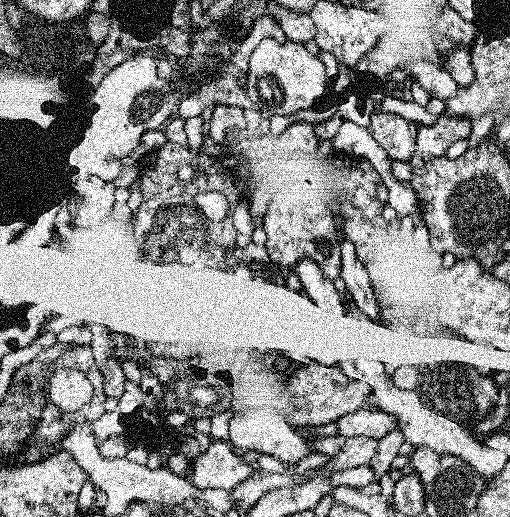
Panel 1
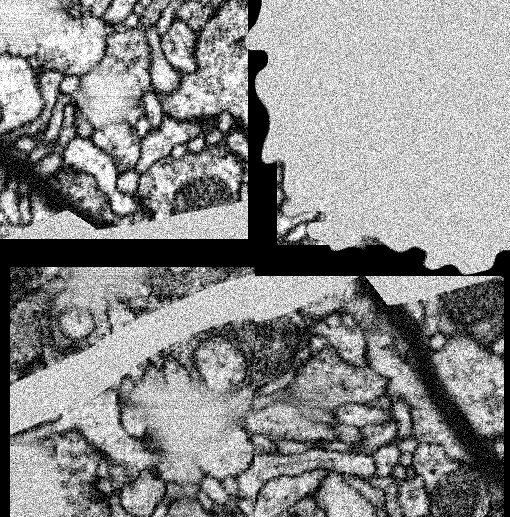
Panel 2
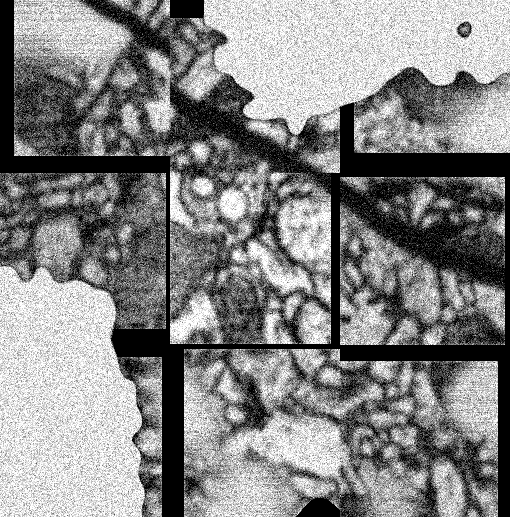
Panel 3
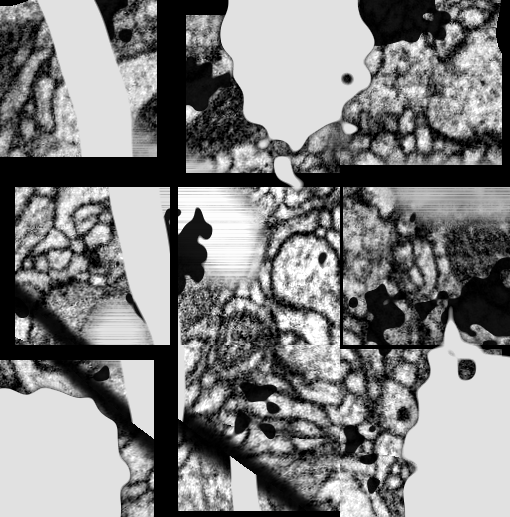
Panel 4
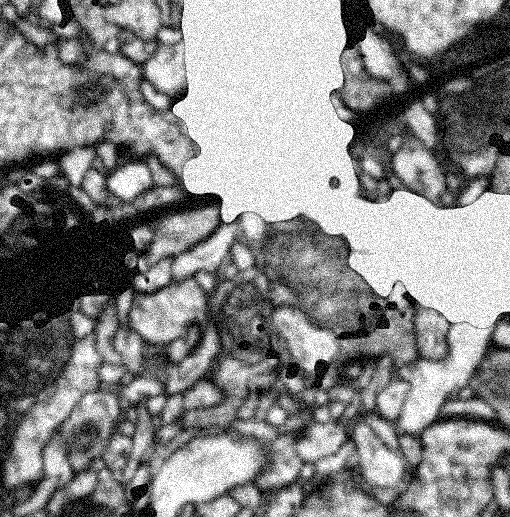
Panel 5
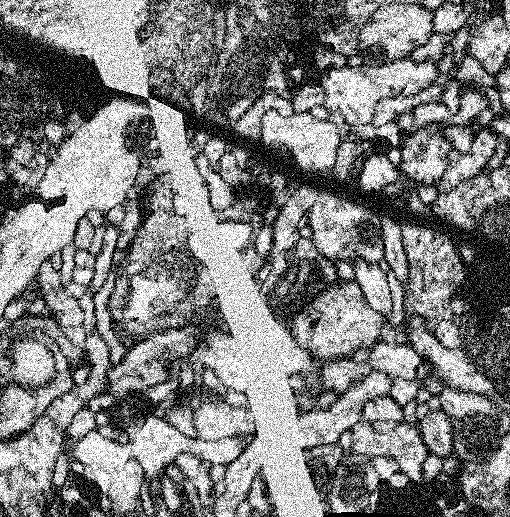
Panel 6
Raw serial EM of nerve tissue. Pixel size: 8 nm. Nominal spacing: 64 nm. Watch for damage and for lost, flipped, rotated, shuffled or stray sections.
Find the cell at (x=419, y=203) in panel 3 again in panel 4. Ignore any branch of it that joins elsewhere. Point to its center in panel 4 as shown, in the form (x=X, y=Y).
(x=425, y=140)

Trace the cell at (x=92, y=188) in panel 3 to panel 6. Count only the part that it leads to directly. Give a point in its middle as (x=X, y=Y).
(x=84, y=233)

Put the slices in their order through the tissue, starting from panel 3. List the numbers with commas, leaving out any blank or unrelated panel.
3, 5, 4, 2, 1, 6

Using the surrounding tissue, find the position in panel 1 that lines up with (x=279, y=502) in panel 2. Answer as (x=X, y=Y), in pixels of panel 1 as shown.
(x=279, y=515)

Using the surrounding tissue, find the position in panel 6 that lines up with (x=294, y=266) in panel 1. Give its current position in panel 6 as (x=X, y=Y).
(x=343, y=253)

